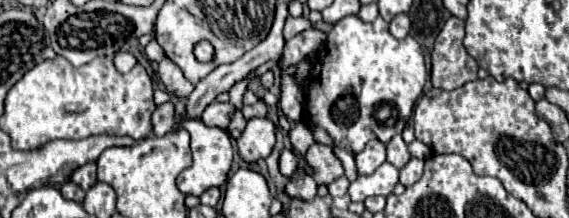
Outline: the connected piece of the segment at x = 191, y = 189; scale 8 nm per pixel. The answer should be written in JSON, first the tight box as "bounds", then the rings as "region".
{"bounds":[176,118,232,196],"region":[[[190,118],[190,120],[182,120],[182,126],[190,132],[192,140],[190,140],[190,146],[192,146],[192,156],[194,156],[194,162],[190,168],[186,168],[178,180],[176,180],[176,186],[182,194],[194,194],[194,196],[200,196],[202,192],[206,192],[208,188],[212,186],[222,186],[228,178],[228,172],[230,172],[230,166],[232,166],[232,144],[230,144],[230,136],[226,130],[222,128],[210,128],[206,126],[200,118]]]}

